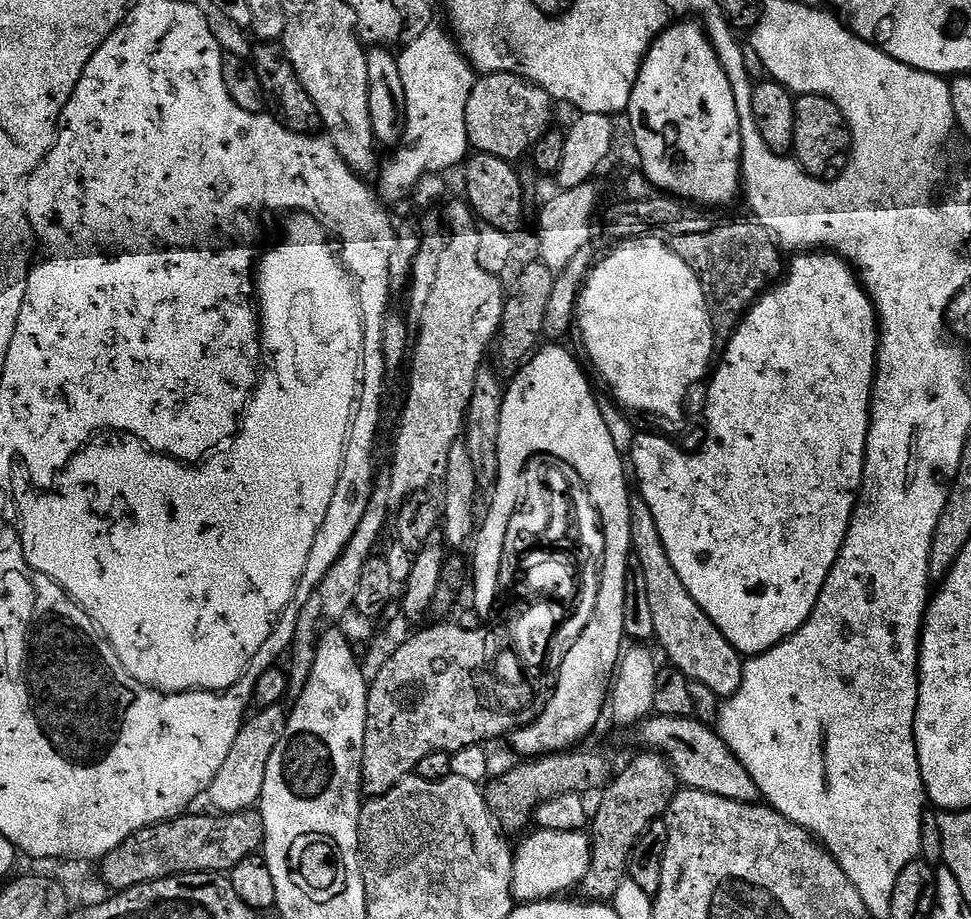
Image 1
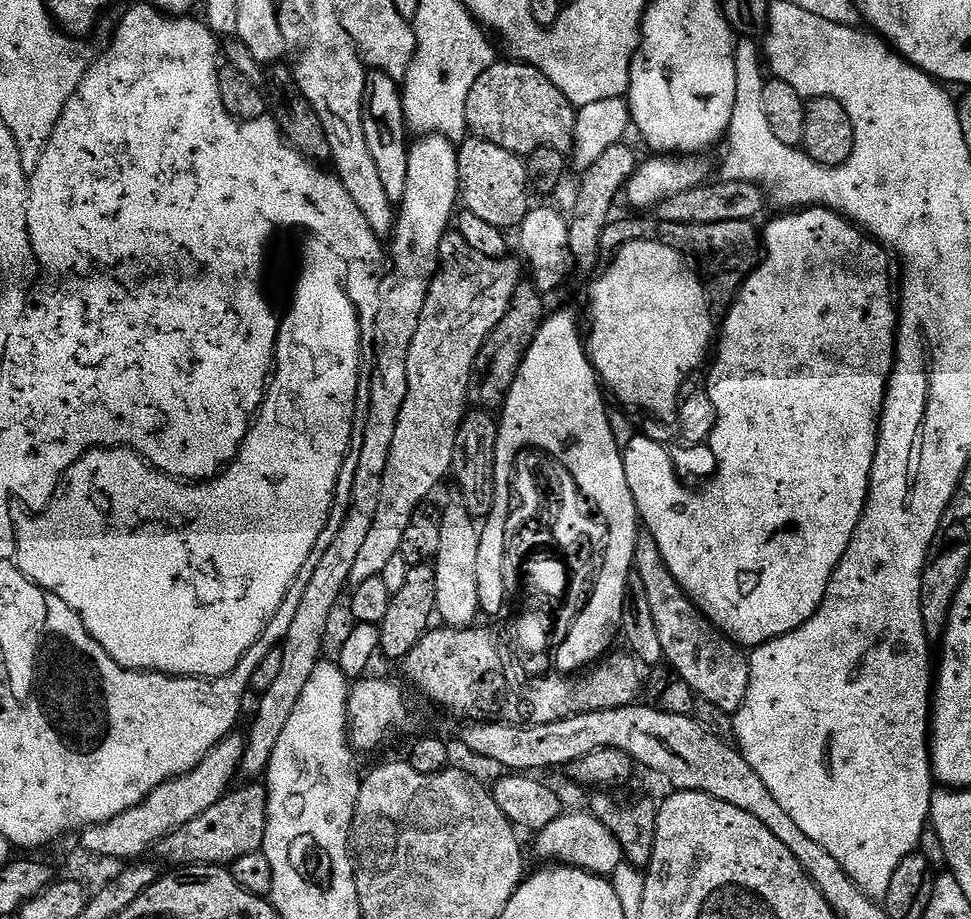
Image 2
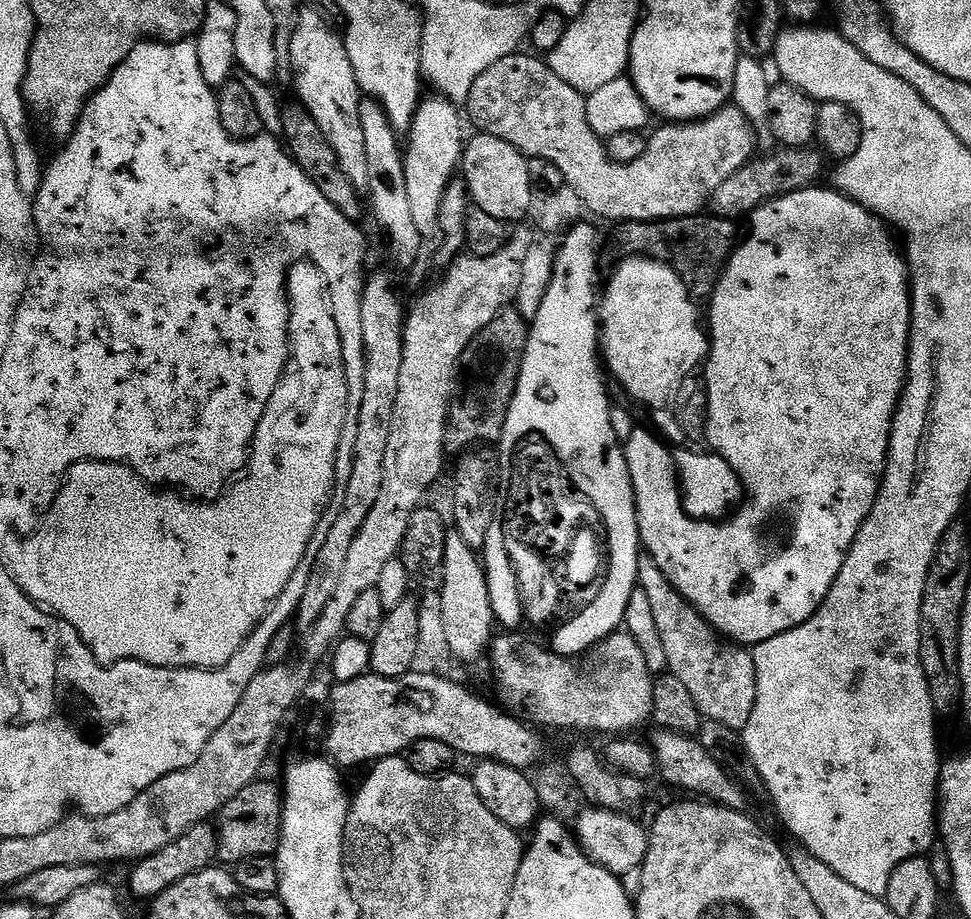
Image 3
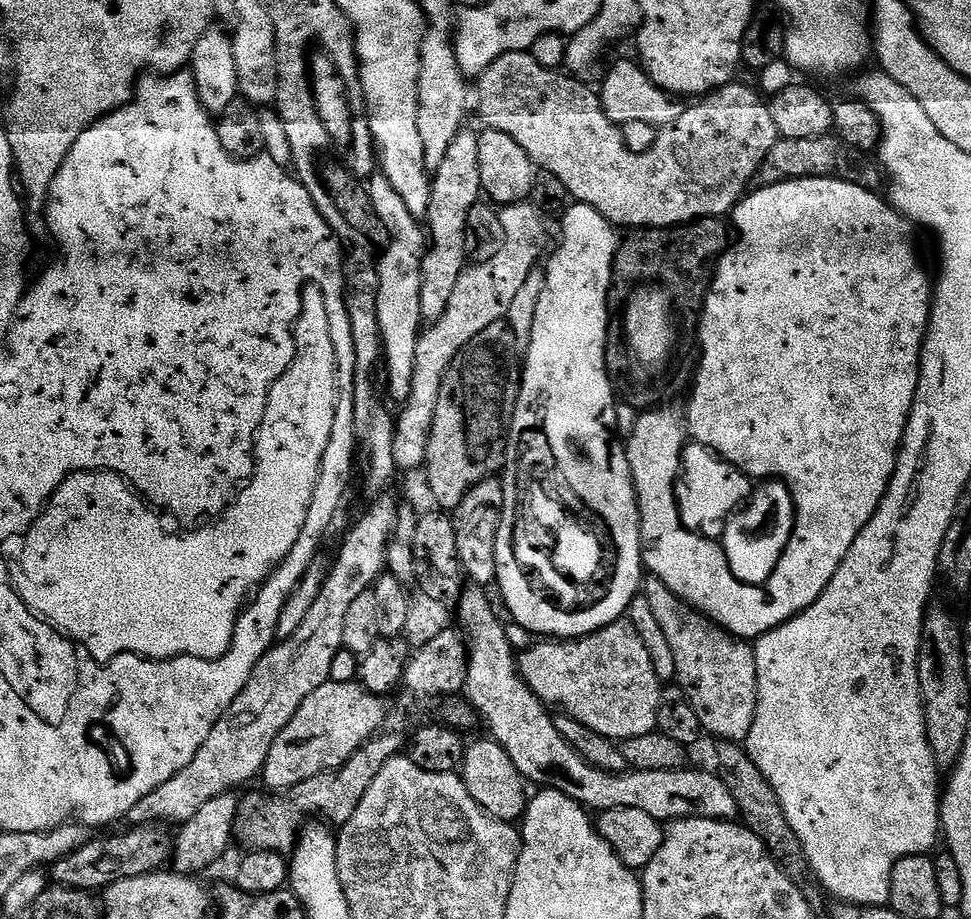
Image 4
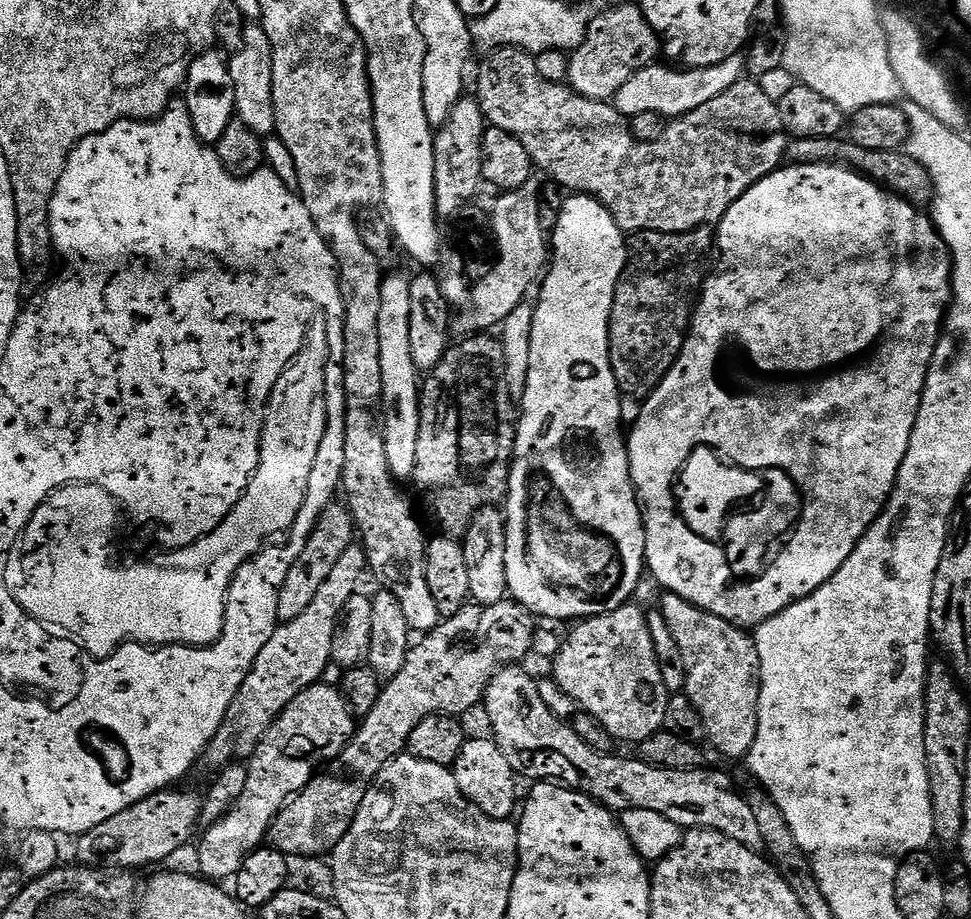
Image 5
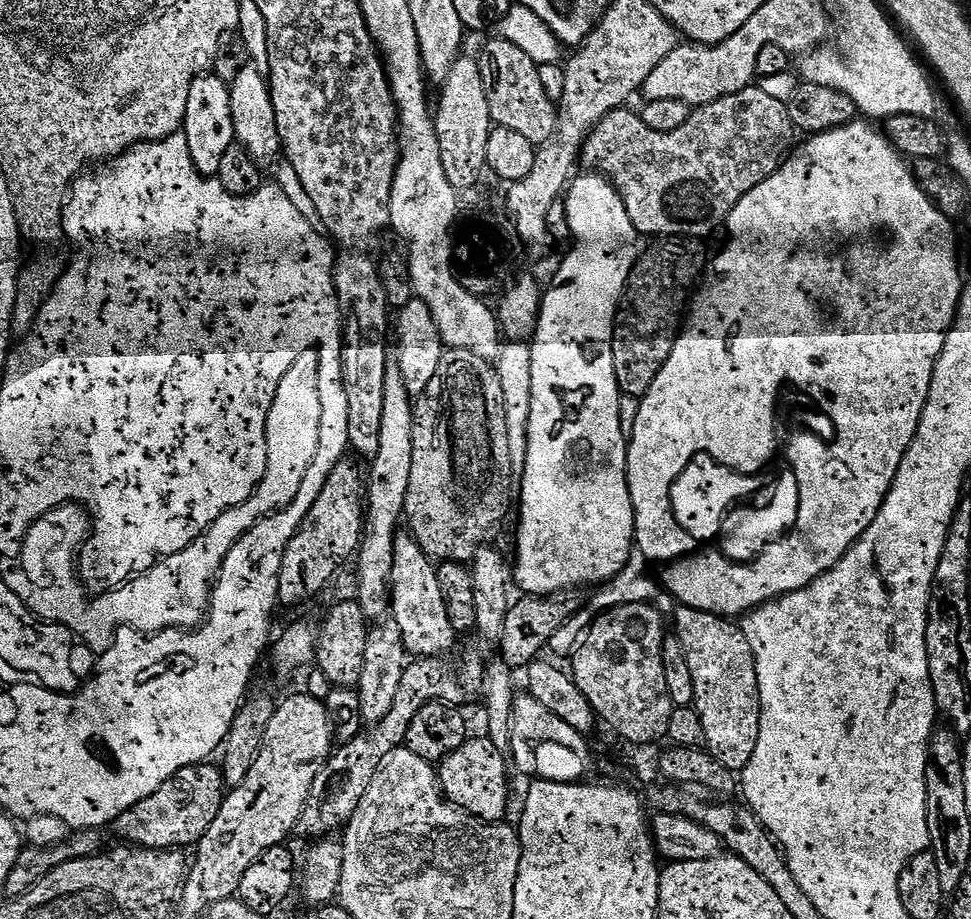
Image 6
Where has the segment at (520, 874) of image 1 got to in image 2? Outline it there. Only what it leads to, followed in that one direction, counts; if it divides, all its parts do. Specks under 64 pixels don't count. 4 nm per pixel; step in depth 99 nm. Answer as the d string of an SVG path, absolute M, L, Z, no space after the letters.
M587 811L562 814L550 826L535 833L536 852L544 862L555 862L560 866L580 869L605 878L611 877L620 864L625 863L624 852L618 838L603 822L595 820Z

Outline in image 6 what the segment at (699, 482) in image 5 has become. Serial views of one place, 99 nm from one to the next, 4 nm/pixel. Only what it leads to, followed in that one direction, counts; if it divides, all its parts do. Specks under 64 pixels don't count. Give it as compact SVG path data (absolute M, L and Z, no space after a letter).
M696 456L686 466L679 480L672 485L672 513L676 515L678 526L686 530L695 540L712 542L720 535L720 528L728 513L738 505L738 498L744 492L756 492L756 484L761 477L756 474L735 472L722 466L712 456Z

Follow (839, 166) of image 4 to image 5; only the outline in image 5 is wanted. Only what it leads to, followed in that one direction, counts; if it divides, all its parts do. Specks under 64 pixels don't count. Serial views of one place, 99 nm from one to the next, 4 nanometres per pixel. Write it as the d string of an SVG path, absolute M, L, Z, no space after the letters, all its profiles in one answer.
M792 138L788 141L787 159L793 164L831 164L843 161L843 156L848 152L847 165L854 172L860 173L873 180L881 188L888 189L896 196L902 197L906 202L917 206L931 205L934 200L932 191L932 179L930 174L921 166L919 162L908 155L907 151L897 150L866 150L862 146L853 143L843 144L840 138L802 138L801 140Z

